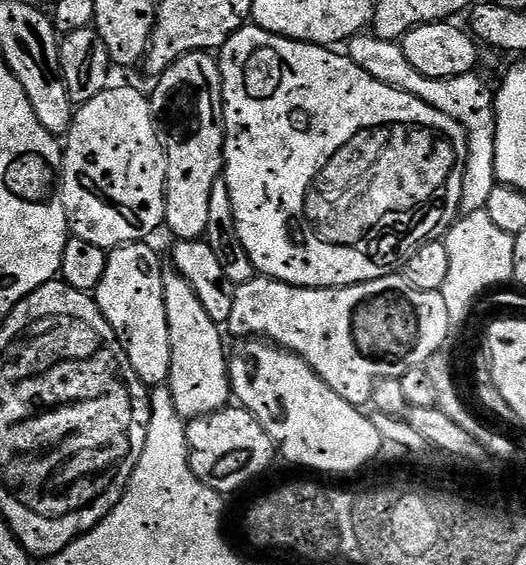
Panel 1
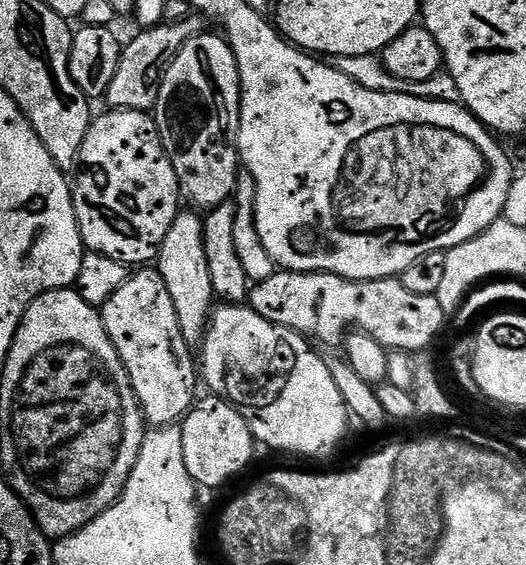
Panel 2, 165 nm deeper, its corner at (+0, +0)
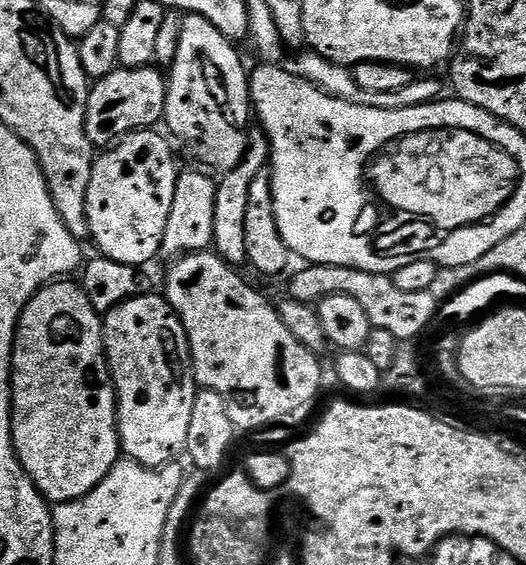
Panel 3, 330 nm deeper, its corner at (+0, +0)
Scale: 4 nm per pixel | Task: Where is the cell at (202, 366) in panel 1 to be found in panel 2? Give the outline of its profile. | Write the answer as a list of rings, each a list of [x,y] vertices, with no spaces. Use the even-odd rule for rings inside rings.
[[[181,210],[174,222],[170,222],[170,230],[166,230],[166,238],[160,247],[158,271],[162,282],[166,282],[170,302],[174,302],[174,314],[178,314],[178,326],[182,330],[185,342],[190,346],[199,345],[208,330],[208,321],[214,311],[214,282],[210,282],[210,264],[206,262],[204,242],[204,221],[199,211]]]

